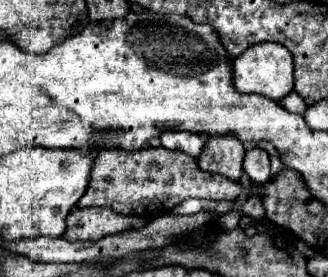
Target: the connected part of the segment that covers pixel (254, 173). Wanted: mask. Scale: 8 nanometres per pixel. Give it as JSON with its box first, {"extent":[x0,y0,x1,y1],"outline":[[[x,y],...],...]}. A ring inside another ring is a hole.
{"extent":[244,148,270,184],"outline":[[[250,148],[244,156],[244,172],[254,184],[266,184],[270,180],[270,158],[262,148]]]}

